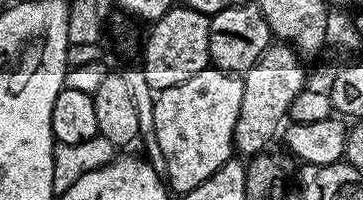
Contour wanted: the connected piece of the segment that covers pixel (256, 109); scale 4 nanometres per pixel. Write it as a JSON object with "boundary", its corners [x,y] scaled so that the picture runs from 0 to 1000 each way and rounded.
{"boundary":[[[749,215],[725,260],[719,295],[708,295],[700,335],[667,370],[664,555],[647,640],[647,745],[656,760],[678,775],[727,760],[738,740],[736,720],[755,695],[758,660],[771,660],[774,630],[793,600],[807,495],[818,495],[818,475],[848,420],[832,315],[826,270],[799,225]]]}

